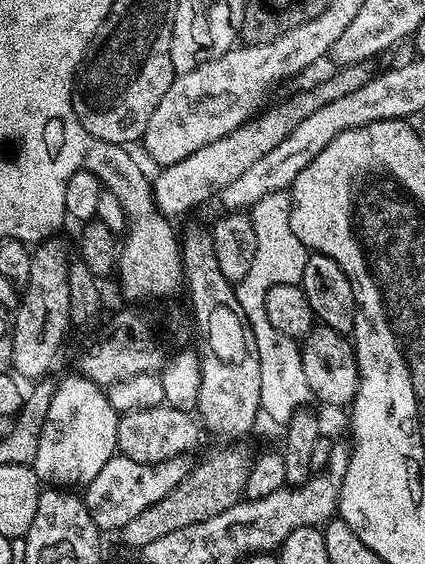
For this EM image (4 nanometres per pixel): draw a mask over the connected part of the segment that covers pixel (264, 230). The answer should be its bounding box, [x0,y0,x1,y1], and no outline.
[235,191,312,426]

